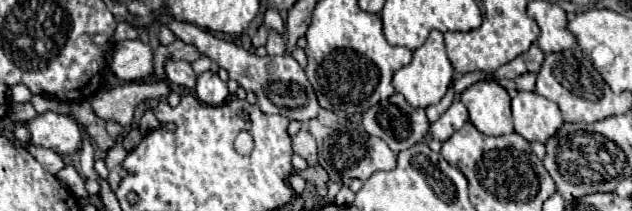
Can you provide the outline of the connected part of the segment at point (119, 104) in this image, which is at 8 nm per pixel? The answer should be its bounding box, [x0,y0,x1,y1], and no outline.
[90,81,170,125]

